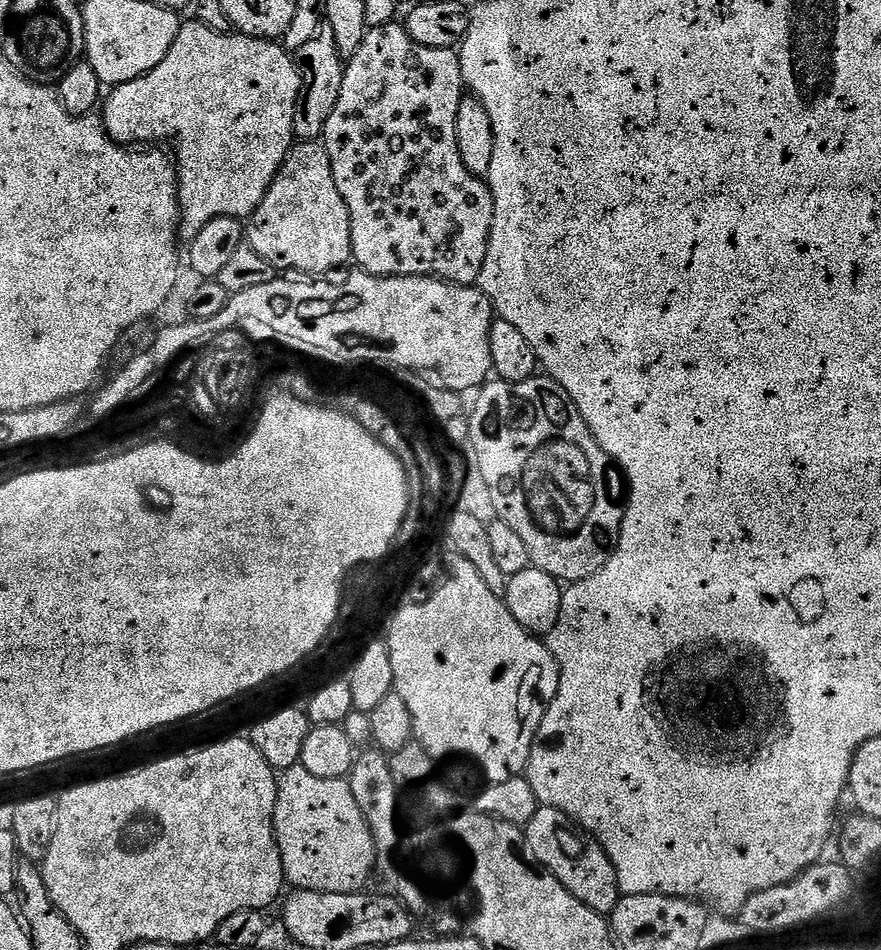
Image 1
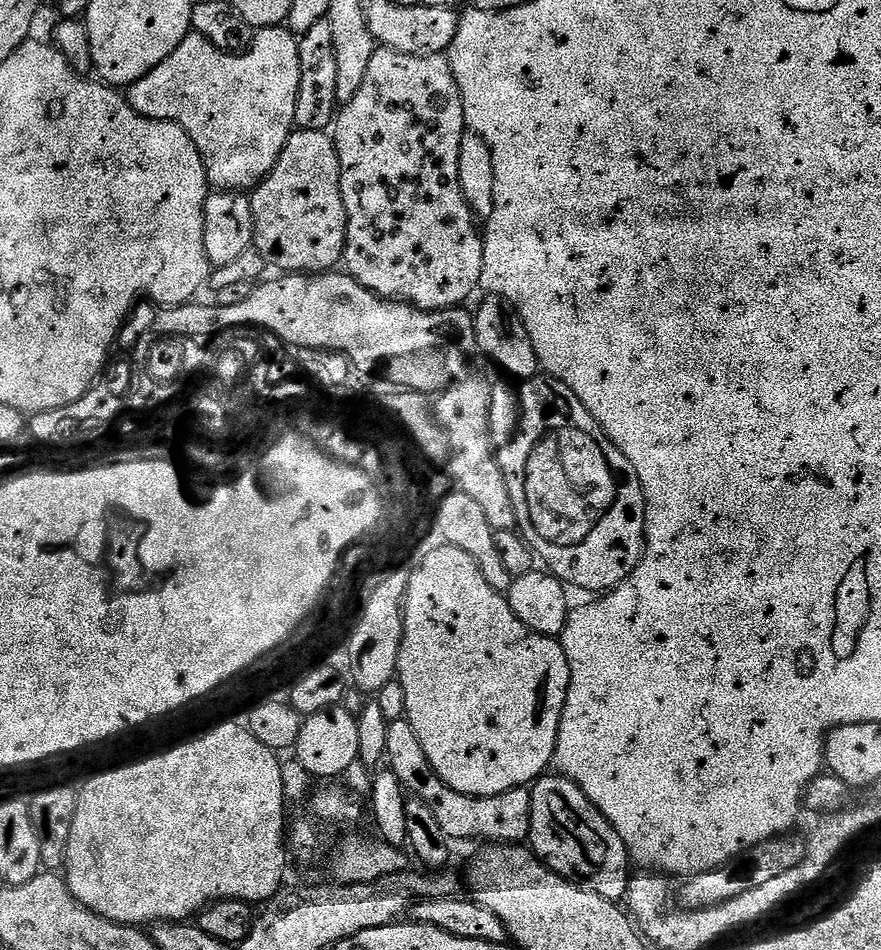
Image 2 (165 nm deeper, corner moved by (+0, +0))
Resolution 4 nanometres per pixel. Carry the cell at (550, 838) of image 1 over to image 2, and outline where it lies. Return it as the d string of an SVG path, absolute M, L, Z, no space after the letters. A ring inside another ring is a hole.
M545 774L531 785L531 851L552 872L579 888L590 890L607 900L623 901L628 894L630 861L628 851L618 838L618 830L582 794L577 784L559 774Z

